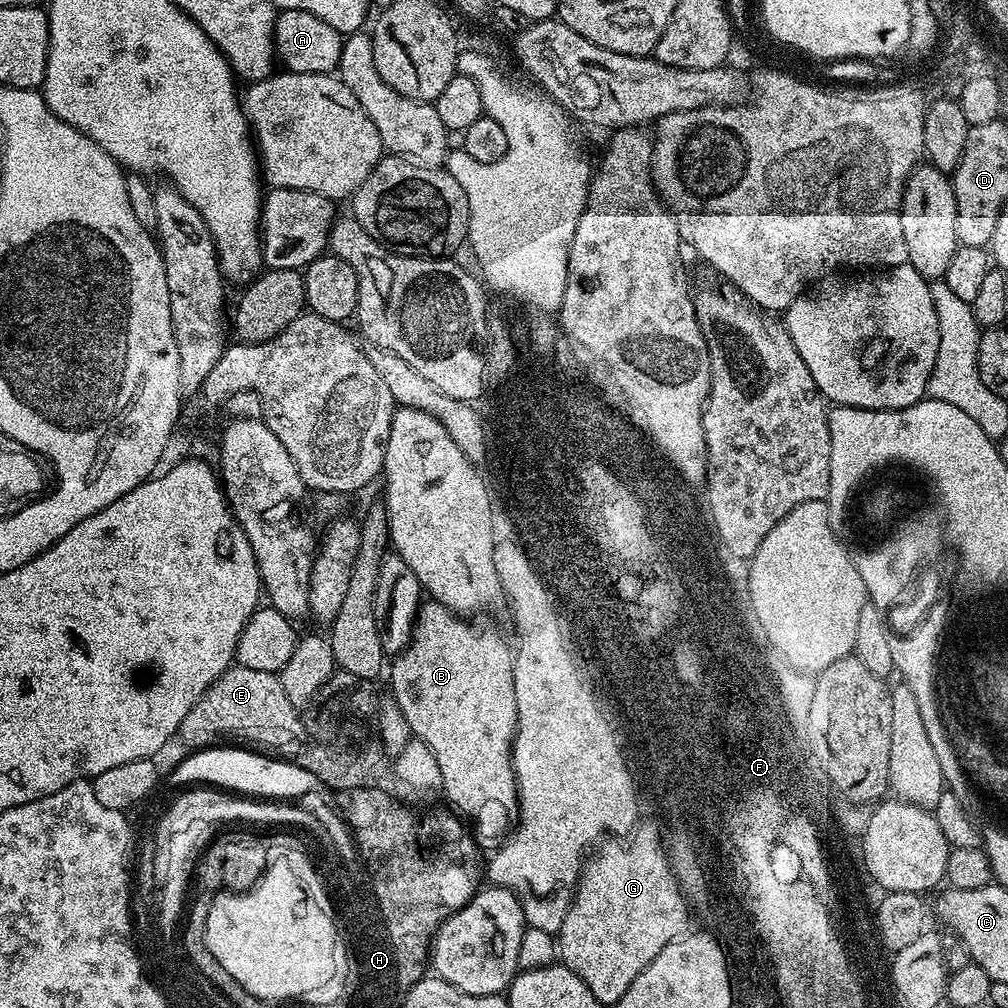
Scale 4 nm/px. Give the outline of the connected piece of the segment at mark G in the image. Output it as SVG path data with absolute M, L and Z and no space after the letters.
M643 824L625 839L629 839L625 844L620 838L604 838L595 845L580 869L572 904L558 933L559 959L565 968L590 986L590 994L594 994L602 1006L616 1005L622 994L630 990L630 982L634 982L636 975L646 970L660 951L689 927L690 909L676 880L665 841L662 836L660 840L660 832L654 825Z

